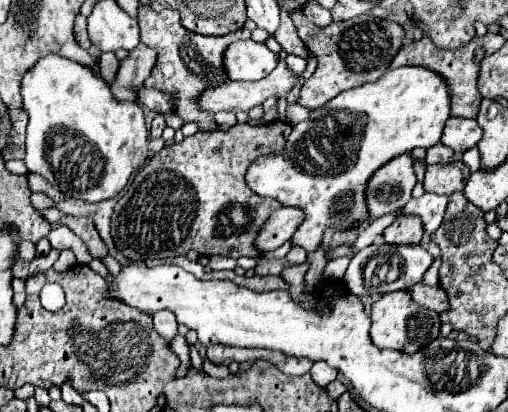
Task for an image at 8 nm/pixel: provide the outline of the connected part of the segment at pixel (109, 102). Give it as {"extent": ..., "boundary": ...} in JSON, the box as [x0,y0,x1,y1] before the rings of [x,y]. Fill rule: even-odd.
{"extent":[20,53,149,203],"boundary":[[[50,53],[38,59],[38,63],[24,73],[20,89],[24,109],[28,113],[24,163],[30,173],[38,173],[48,179],[50,185],[62,187],[60,191],[64,195],[88,203],[112,199],[126,187],[130,175],[146,163],[149,132],[144,125],[142,109],[138,103],[118,103],[110,93],[110,85],[88,67]],[[58,129],[80,133],[94,151],[94,155],[82,155],[82,163],[76,167],[78,171],[54,171],[52,161],[44,155],[50,151],[48,139],[58,133]]]}

